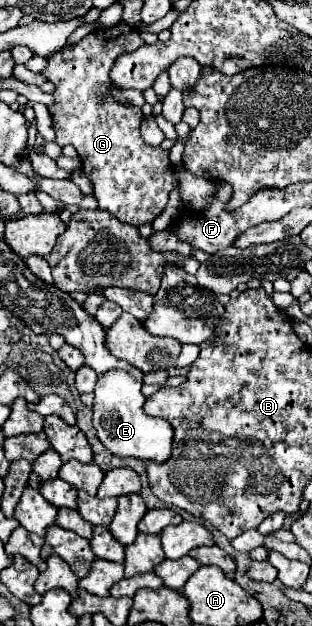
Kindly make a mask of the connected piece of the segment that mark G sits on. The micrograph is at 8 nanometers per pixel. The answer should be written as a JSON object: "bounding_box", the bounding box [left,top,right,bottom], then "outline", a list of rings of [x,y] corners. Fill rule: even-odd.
{"bounding_box":[45,24,179,226],"outline":[[[115,24],[113,28],[97,28],[89,32],[71,50],[57,52],[49,58],[45,76],[55,84],[55,104],[51,106],[53,128],[59,146],[75,146],[83,160],[83,172],[93,184],[93,194],[101,210],[117,216],[131,226],[151,224],[167,206],[169,194],[179,186],[175,168],[169,160],[169,150],[161,146],[149,146],[139,134],[143,120],[141,108],[119,106],[109,96],[109,70],[117,56],[141,48],[145,42],[139,32],[127,24]],[[97,94],[105,94],[107,102],[99,106]]]}

